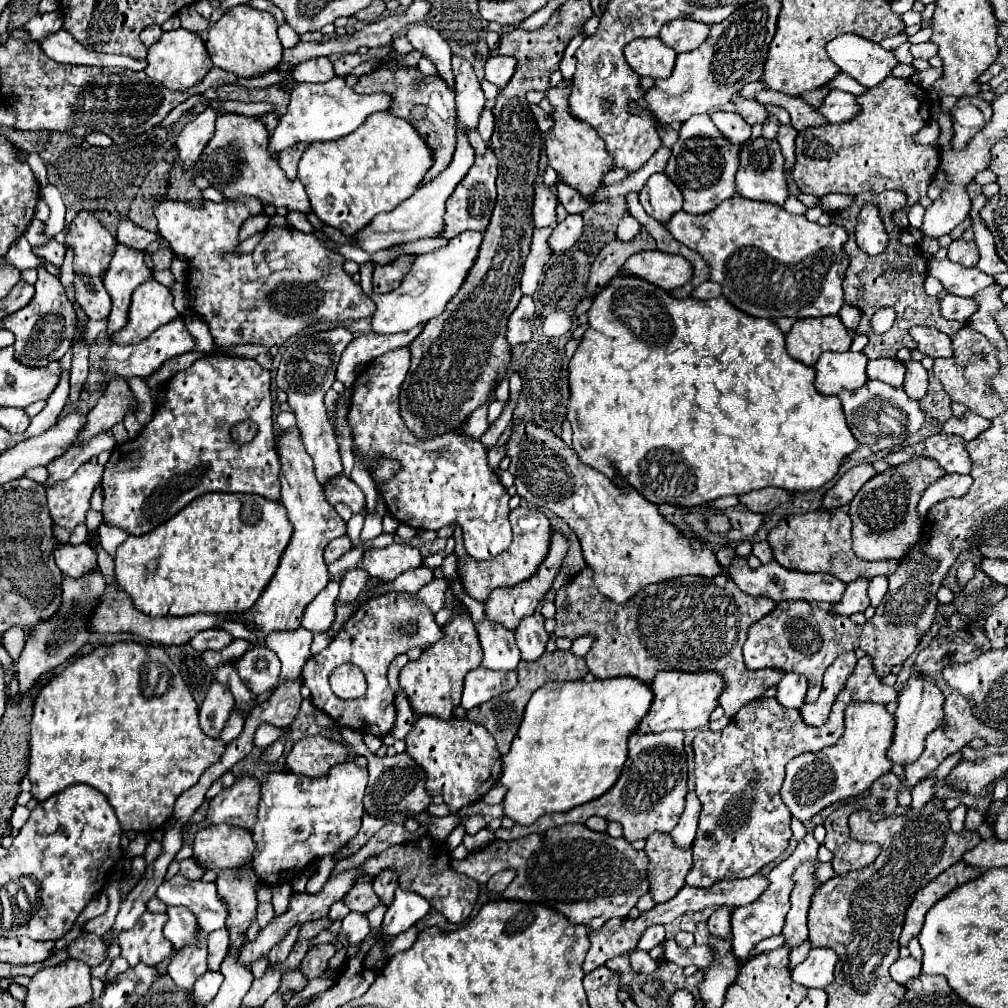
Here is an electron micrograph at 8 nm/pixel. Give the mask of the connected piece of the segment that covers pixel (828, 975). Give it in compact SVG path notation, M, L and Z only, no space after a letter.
M810 948L808 958L792 970L792 980L806 988L826 988L834 980L836 960L832 948Z

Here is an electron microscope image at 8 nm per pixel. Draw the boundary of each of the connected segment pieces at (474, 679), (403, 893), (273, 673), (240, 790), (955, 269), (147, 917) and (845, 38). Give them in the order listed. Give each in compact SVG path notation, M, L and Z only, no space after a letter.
M482 666L470 670L464 678L462 692L462 708L470 710L474 706L484 704L488 698L498 696L500 692L512 690L516 686L516 672L494 672Z
M396 888L394 900L388 906L382 922L382 930L388 936L396 936L408 930L414 922L418 922L430 910L430 902L412 890Z
M266 646L250 648L238 662L236 668L240 678L252 692L266 692L274 688L280 680L280 658Z
M242 776L230 788L222 788L222 792L216 794L210 800L206 822L208 824L232 824L232 826L252 830L256 820L258 820L258 802L260 802L260 782L258 782L258 778Z
M948 258L940 260L940 262L932 260L928 264L928 274L938 278L942 282L942 286L952 294L956 294L956 292L974 292L976 294L994 284L994 278L984 274L982 270L954 264Z
M144 912L134 928L120 932L118 944L122 948L122 956L128 960L130 966L136 966L138 962L156 966L174 952L172 944L162 934L166 922L166 914Z
M842 34L828 42L826 54L840 72L848 74L866 88L880 84L898 64L892 52L884 50L878 42L852 34Z

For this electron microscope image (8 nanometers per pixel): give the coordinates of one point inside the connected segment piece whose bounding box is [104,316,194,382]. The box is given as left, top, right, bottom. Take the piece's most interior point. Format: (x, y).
(142, 359)

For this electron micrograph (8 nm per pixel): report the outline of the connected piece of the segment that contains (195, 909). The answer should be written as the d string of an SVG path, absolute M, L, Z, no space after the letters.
M174 876L160 884L156 896L166 906L186 906L198 918L198 926L206 934L226 928L228 906L218 896L214 882L192 882L184 876Z

